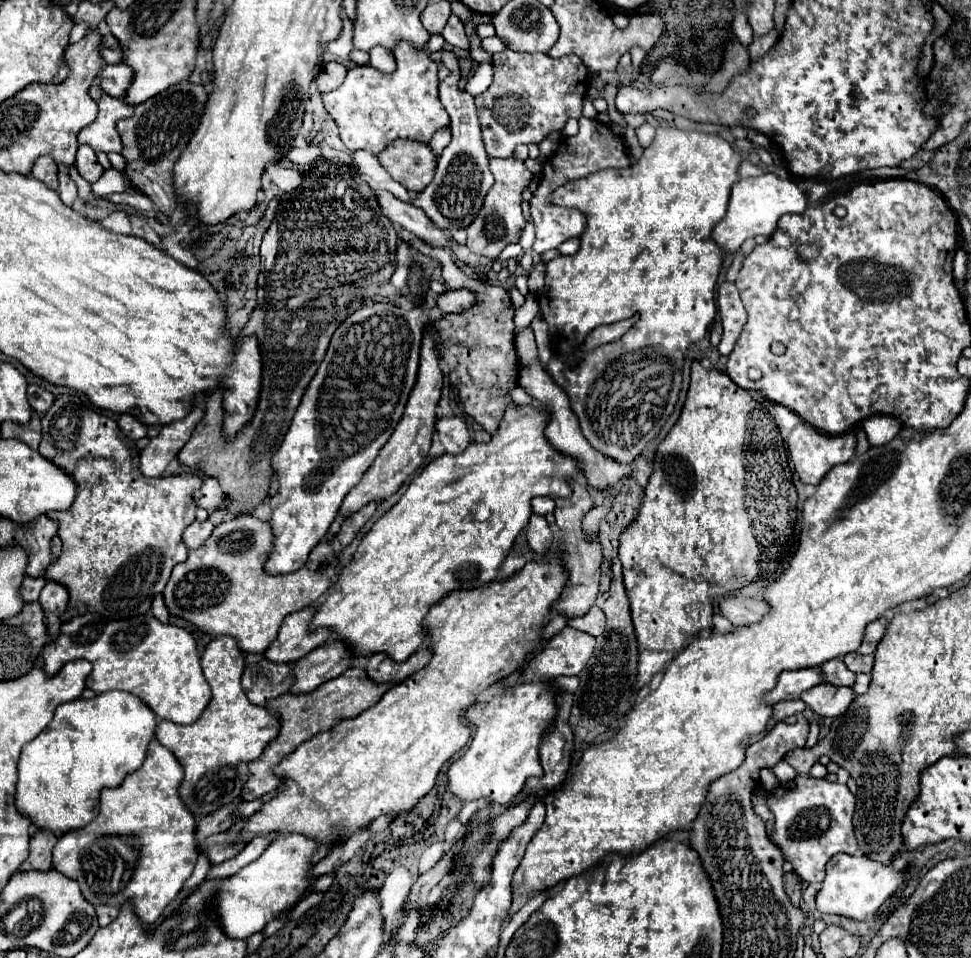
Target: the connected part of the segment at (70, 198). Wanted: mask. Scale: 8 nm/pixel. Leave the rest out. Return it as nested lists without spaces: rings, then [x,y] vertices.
[[[60,171],[60,173],[58,173],[58,181],[60,181],[58,193],[60,193],[62,203],[68,205],[68,207],[72,207],[72,205],[74,205],[74,199],[78,197],[78,193],[76,193],[76,183],[70,179],[70,175],[68,175],[66,171]]]

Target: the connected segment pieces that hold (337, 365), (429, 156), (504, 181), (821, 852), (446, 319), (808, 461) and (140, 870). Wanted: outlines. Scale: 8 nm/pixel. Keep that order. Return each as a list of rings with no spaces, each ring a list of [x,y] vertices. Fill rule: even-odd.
[[[368,303],[346,317],[346,321],[334,331],[326,357],[308,383],[290,429],[272,459],[272,467],[280,477],[280,489],[270,499],[274,549],[266,563],[268,573],[284,575],[298,571],[306,563],[312,547],[328,533],[344,495],[362,479],[364,471],[372,465],[378,451],[392,435],[416,381],[422,329],[426,321],[430,321],[426,307],[402,309],[394,303]]]
[[[410,139],[392,141],[378,159],[398,183],[416,193],[432,181],[438,165],[438,157],[430,145]]]
[[[490,157],[490,171],[494,175],[494,185],[486,195],[486,201],[474,219],[474,223],[466,229],[468,231],[468,249],[476,255],[484,255],[490,259],[498,259],[502,249],[510,243],[518,243],[524,227],[526,227],[526,217],[522,213],[522,191],[530,185],[532,173],[524,167],[522,161],[510,157],[510,159],[496,159]]]
[[[798,775],[794,781],[780,783],[774,789],[774,795],[768,795],[768,807],[776,819],[774,833],[770,835],[770,839],[782,849],[784,857],[794,865],[794,871],[806,883],[822,883],[824,867],[832,855],[854,855],[858,851],[852,825],[854,801],[854,795],[844,783],[830,783],[826,779],[814,779],[806,775]],[[808,811],[814,811],[820,819],[828,817],[828,829],[820,829],[816,827],[816,823],[810,823]]]
[[[436,251],[436,255],[442,263],[442,277],[450,289],[464,287],[476,291],[478,295],[478,303],[472,309],[462,313],[448,313],[434,325],[442,337],[440,355],[448,365],[448,379],[458,389],[466,413],[474,417],[474,421],[480,423],[488,433],[494,433],[504,409],[512,405],[508,391],[512,389],[512,385],[518,385],[520,363],[514,351],[514,305],[506,289],[492,287],[468,277],[456,267],[446,251]]]
[[[798,423],[790,437],[788,437],[788,453],[790,453],[790,459],[794,463],[794,469],[798,473],[798,477],[804,481],[804,483],[812,483],[812,485],[818,485],[822,481],[822,477],[834,467],[834,465],[840,465],[840,463],[846,463],[852,459],[854,455],[854,449],[856,449],[856,437],[854,433],[842,433],[842,435],[826,435],[818,429],[814,429],[812,425],[808,423]]]
[[[154,737],[142,767],[114,789],[102,789],[100,813],[86,827],[60,835],[54,847],[54,869],[78,881],[82,895],[92,905],[134,903],[144,923],[154,923],[176,899],[192,875],[196,849],[196,819],[178,789],[184,779],[180,761]]]

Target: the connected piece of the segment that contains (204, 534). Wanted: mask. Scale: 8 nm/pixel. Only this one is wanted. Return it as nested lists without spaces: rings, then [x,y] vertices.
[[[206,519],[206,521],[194,521],[194,523],[190,523],[188,527],[186,527],[186,531],[184,531],[184,543],[186,543],[186,547],[188,549],[198,549],[198,547],[202,547],[204,545],[204,541],[212,535],[212,529],[214,529],[214,525]]]

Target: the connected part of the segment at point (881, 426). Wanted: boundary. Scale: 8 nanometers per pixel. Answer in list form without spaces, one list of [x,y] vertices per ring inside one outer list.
[[[874,415],[864,421],[864,431],[868,435],[870,445],[888,443],[890,439],[894,439],[898,435],[900,429],[902,429],[900,421],[896,417],[888,417],[888,415]]]

